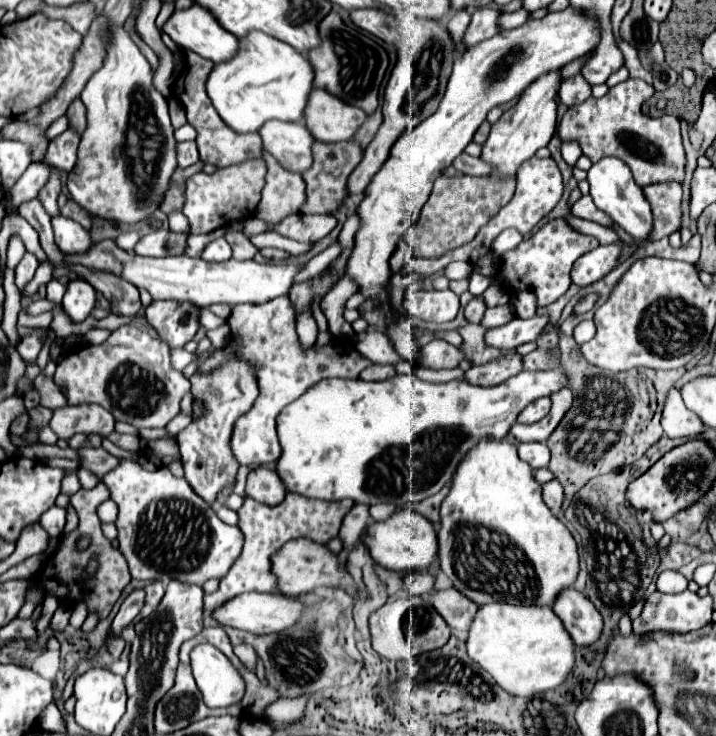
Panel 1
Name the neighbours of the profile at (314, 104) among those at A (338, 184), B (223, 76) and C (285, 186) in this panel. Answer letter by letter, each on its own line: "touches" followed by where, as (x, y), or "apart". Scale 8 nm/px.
A: touches (333, 142)
B: touches (307, 103)
C: apart

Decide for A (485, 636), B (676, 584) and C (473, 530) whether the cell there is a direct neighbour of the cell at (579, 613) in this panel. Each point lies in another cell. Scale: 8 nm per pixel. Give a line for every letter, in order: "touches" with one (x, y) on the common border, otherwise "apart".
A: touches (564, 627)
B: apart
C: touches (559, 593)

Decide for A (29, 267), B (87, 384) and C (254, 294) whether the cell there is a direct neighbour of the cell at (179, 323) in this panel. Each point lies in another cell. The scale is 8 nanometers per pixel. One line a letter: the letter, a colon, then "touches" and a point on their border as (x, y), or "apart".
A: apart
B: touches (162, 340)
C: touches (178, 301)

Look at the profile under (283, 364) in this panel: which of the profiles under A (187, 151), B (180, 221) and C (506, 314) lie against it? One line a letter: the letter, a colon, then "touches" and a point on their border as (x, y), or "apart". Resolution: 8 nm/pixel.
A: apart
B: apart
C: apart

